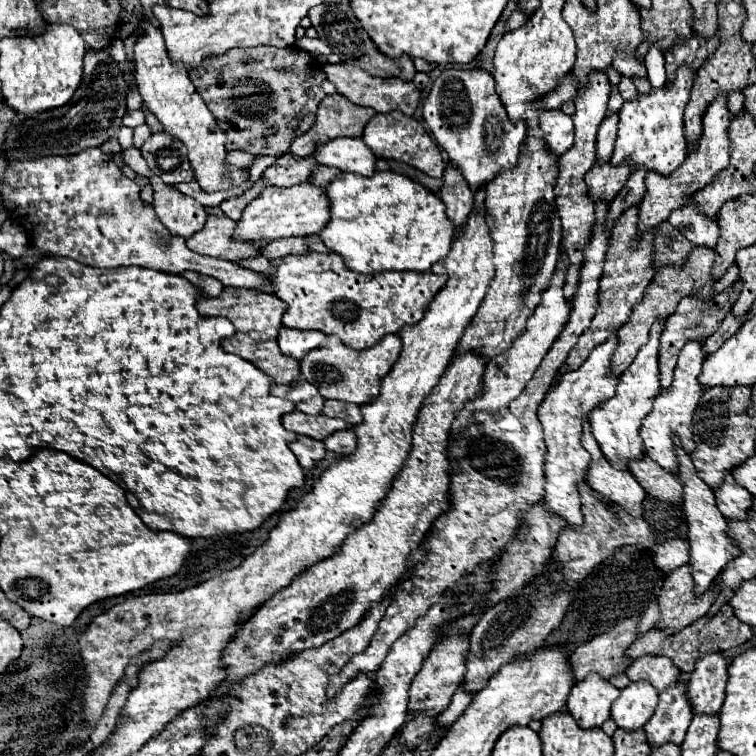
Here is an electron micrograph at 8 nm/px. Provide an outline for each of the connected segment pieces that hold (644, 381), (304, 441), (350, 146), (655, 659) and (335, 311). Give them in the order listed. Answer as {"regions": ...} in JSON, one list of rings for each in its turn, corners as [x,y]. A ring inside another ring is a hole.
{"regions":[[[[657,322],[651,328],[649,342],[639,348],[633,364],[623,372],[621,382],[617,382],[615,396],[601,406],[597,406],[591,416],[591,432],[601,446],[603,456],[617,468],[617,470],[629,470],[631,460],[641,460],[643,454],[643,440],[639,436],[641,420],[649,410],[653,408],[653,398],[659,394],[659,362],[657,362],[657,350],[659,350],[659,336],[663,332],[663,324]]],[[[297,436],[297,440],[291,444],[291,450],[303,468],[313,468],[327,452],[323,442],[313,440],[309,436]]],[[[333,138],[317,144],[315,158],[319,164],[335,166],[341,172],[371,176],[375,172],[375,156],[361,138]]],[[[641,656],[625,670],[625,674],[633,682],[637,682],[637,680],[649,682],[661,692],[661,690],[665,690],[669,686],[675,686],[679,682],[681,670],[669,658],[663,658],[663,656]]],[[[333,252],[285,256],[273,274],[275,296],[287,304],[283,326],[333,334],[353,350],[365,350],[385,334],[397,334],[403,326],[417,324],[445,282],[445,276],[429,272],[385,270],[377,274],[357,274]]]]}

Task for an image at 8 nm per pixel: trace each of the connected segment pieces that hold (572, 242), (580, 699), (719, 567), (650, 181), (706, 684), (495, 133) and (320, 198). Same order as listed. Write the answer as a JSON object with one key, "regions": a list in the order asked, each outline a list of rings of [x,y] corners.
{"regions":[[[[591,72],[589,74],[589,84],[587,88],[581,88],[575,96],[575,106],[577,112],[573,116],[575,122],[575,144],[571,150],[567,150],[559,160],[559,178],[555,184],[555,202],[557,202],[557,212],[561,218],[561,252],[567,254],[567,276],[565,276],[565,296],[567,302],[571,304],[571,298],[577,294],[577,280],[581,272],[581,262],[585,260],[581,250],[585,248],[585,242],[589,242],[589,230],[593,230],[593,200],[587,196],[587,186],[585,186],[585,174],[591,170],[595,164],[595,136],[597,128],[605,118],[607,112],[607,102],[611,94],[611,84],[607,80],[605,72]]],[[[589,674],[583,682],[573,684],[567,708],[581,728],[601,728],[603,722],[611,718],[609,706],[617,700],[617,694],[619,690],[611,682]]],[[[685,450],[677,454],[679,460],[679,482],[683,484],[683,512],[687,518],[687,538],[689,538],[689,564],[691,564],[691,574],[695,580],[695,594],[701,596],[713,586],[717,576],[727,568],[731,558],[737,556],[737,548],[733,546],[733,540],[727,534],[727,520],[725,516],[717,510],[717,502],[713,498],[713,490],[701,482],[697,476],[697,470]]],[[[719,94],[703,116],[703,136],[699,140],[699,148],[695,152],[687,154],[681,168],[677,168],[671,176],[647,172],[647,176],[645,176],[647,192],[645,192],[645,196],[639,204],[639,224],[637,224],[639,234],[637,234],[637,240],[643,232],[657,228],[661,222],[667,222],[669,214],[673,210],[681,208],[687,202],[687,198],[691,198],[697,190],[701,190],[701,186],[707,186],[709,182],[713,182],[713,178],[721,170],[725,170],[725,166],[729,166],[729,136],[727,136],[729,122],[731,120],[729,120],[729,110],[727,110],[727,100],[725,100],[723,94]]],[[[709,654],[699,658],[687,682],[687,698],[695,714],[719,714],[725,700],[727,664],[725,658]]],[[[443,70],[441,76],[433,82],[433,88],[423,104],[423,118],[433,132],[437,144],[447,152],[449,160],[465,174],[465,182],[473,186],[473,192],[485,188],[497,174],[511,170],[517,164],[521,142],[525,140],[525,122],[513,124],[507,118],[507,112],[495,94],[495,80],[489,72],[483,70]]],[[[297,184],[291,188],[265,188],[261,196],[257,196],[237,220],[237,228],[233,238],[237,242],[253,242],[263,250],[269,242],[289,236],[311,236],[319,234],[325,222],[329,222],[329,202],[325,200],[321,188],[311,184]]]]}

